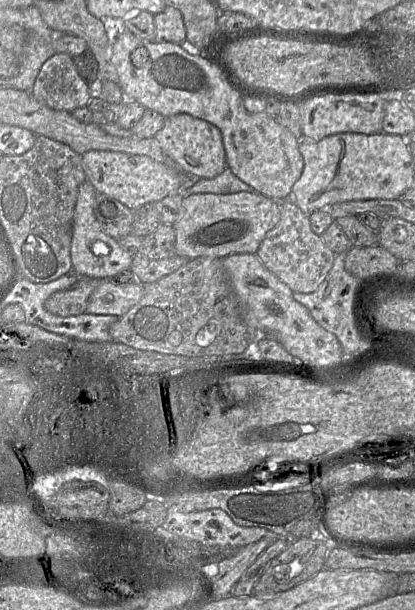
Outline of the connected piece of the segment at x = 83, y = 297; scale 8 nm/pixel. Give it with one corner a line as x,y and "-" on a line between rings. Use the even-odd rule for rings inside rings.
79,278
69,288
51,294
45,301
45,308
48,312
62,317
81,315
86,311
91,294
89,279

